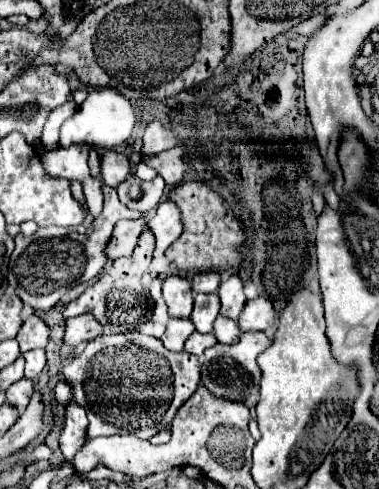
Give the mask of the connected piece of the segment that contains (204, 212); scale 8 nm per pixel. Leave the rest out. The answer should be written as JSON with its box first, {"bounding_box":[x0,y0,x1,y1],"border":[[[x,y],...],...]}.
{"bounding_box":[166,181,246,271],"border":[[[188,181],[170,191],[170,201],[182,209],[184,223],[184,233],[166,251],[166,257],[178,267],[178,271],[214,271],[242,265],[240,245],[246,241],[246,227],[240,219],[228,213],[220,193],[204,181]]]}

